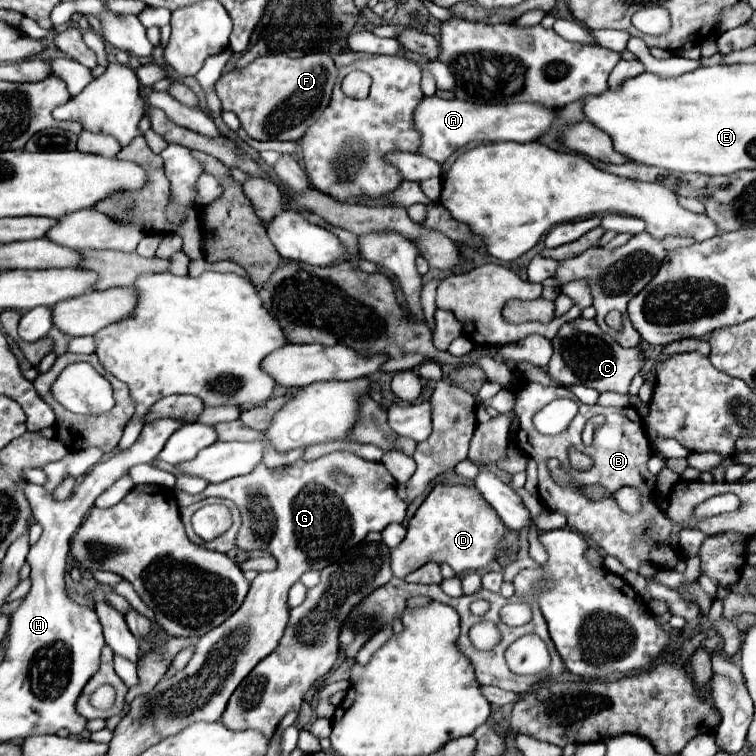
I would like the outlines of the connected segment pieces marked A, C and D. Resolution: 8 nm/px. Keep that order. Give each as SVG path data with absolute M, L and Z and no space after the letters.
M439 96L423 98L415 112L415 128L421 132L421 148L419 154L433 158L443 164L459 146L465 146L471 140L479 142L533 142L539 140L545 132L549 132L551 124L557 118L555 108L545 108L541 104L471 104L459 98L445 100Z
M575 318L563 324L553 342L553 356L547 366L547 372L553 380L571 386L583 384L599 392L621 392L627 394L629 384L635 374L641 372L641 348L623 348L609 334L605 334L595 320Z
M437 484L431 494L425 498L425 502L417 508L415 516L409 520L407 526L407 536L405 540L391 550L391 568L393 568L393 576L397 578L405 578L407 574L415 572L417 568L421 568L427 562L447 562L457 576L463 576L467 572L475 572L485 568L491 560L507 556L507 542L503 540L507 528L505 524L499 520L499 516L493 512L493 508L489 508L489 504L483 500L483 496L473 488L473 486L463 486L463 484Z

